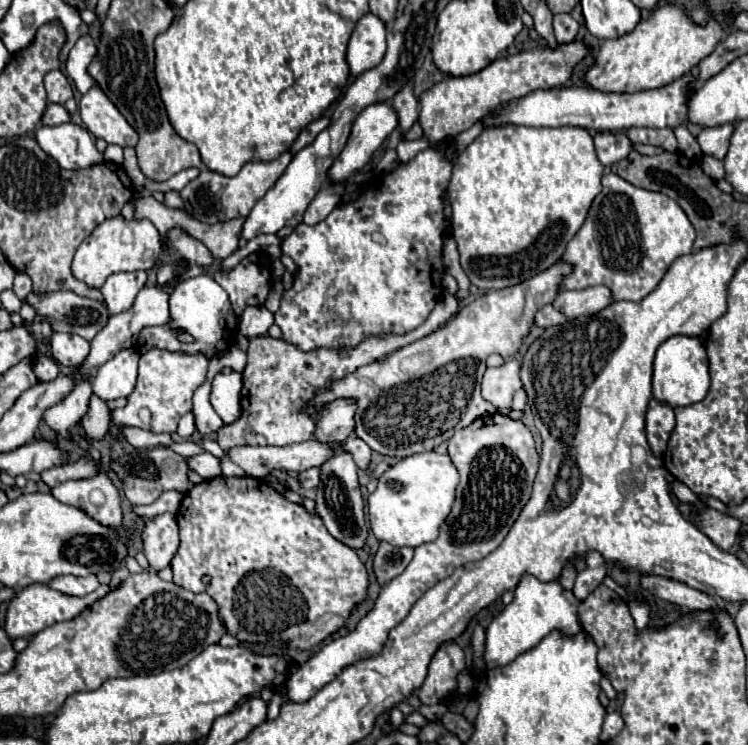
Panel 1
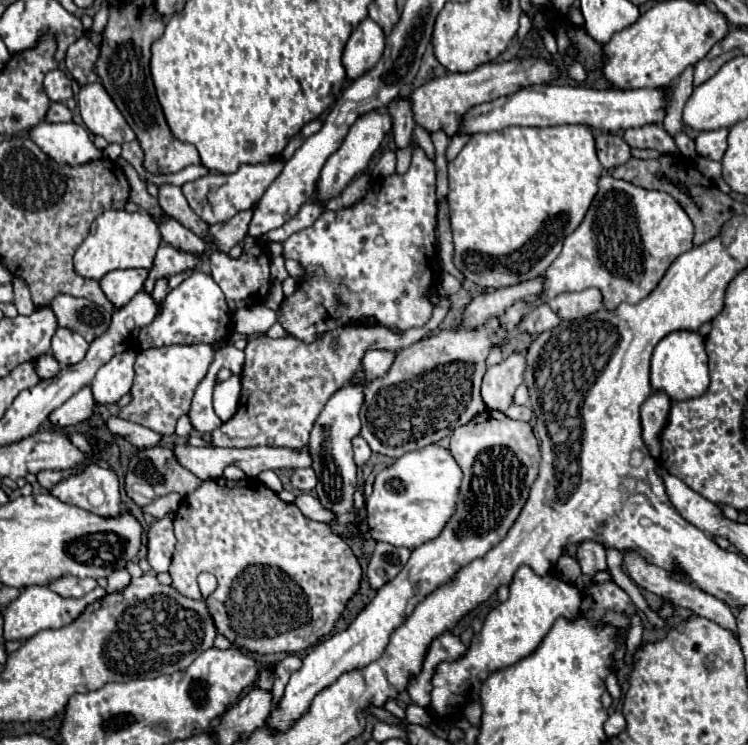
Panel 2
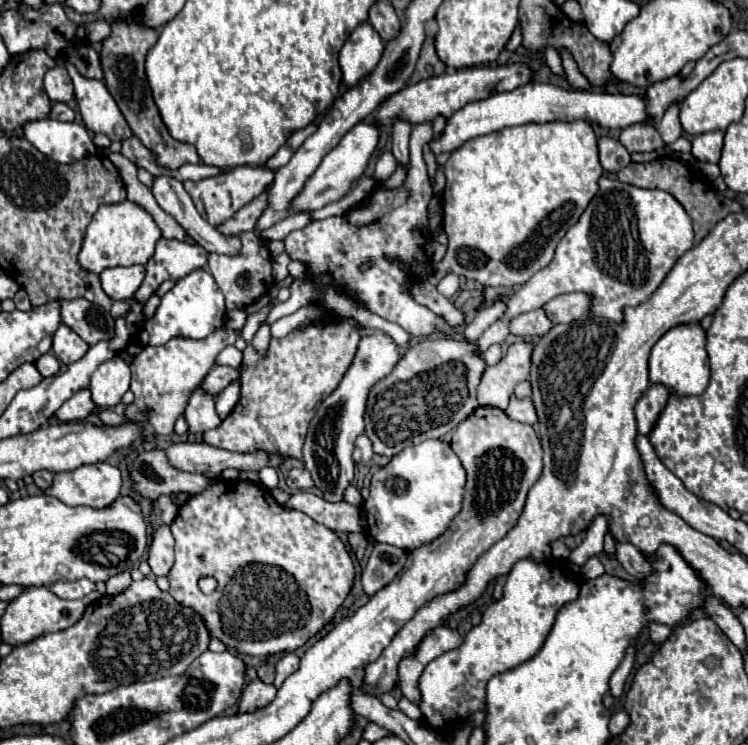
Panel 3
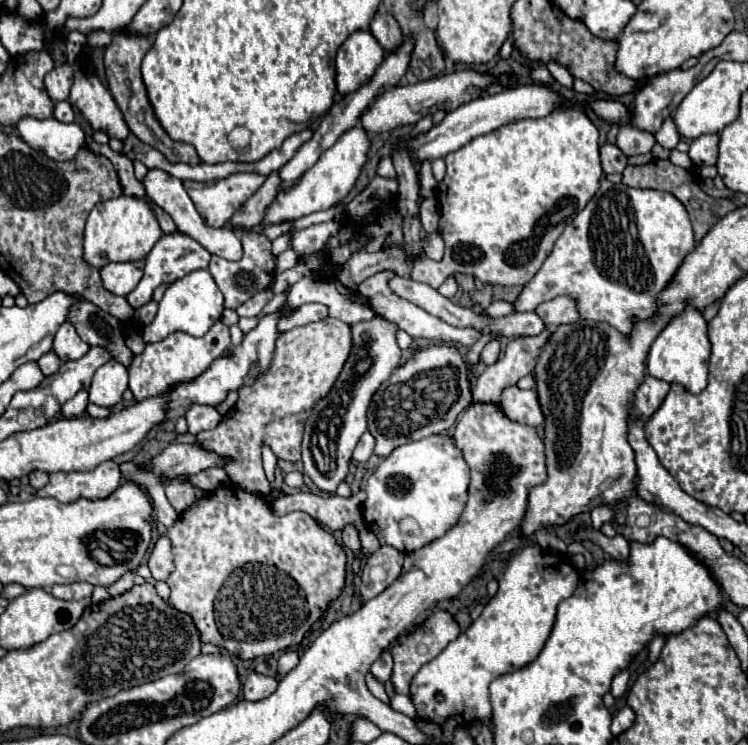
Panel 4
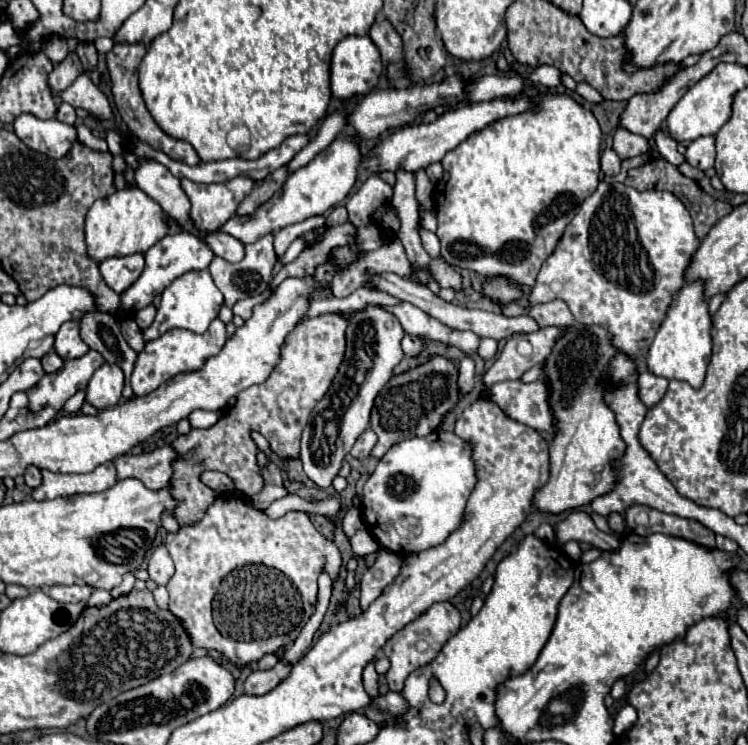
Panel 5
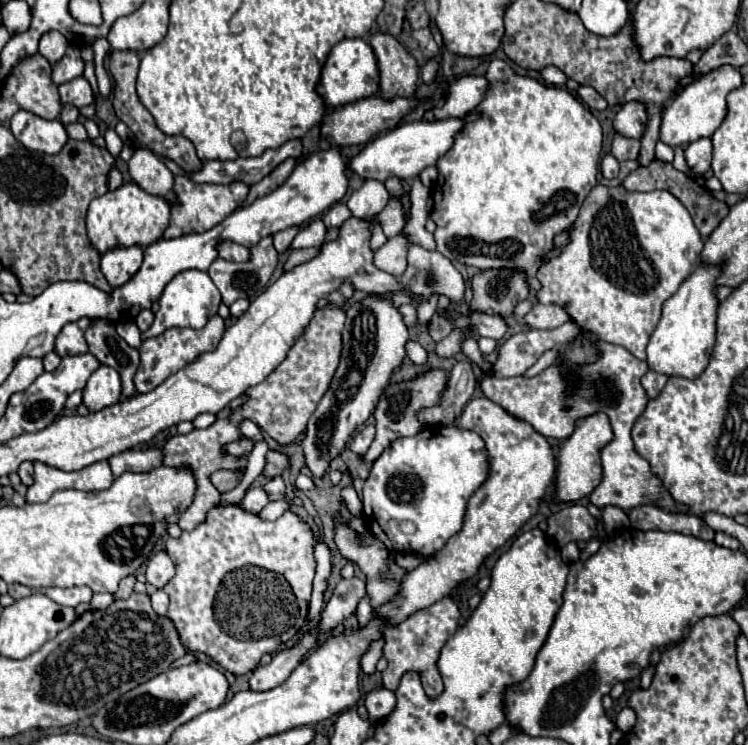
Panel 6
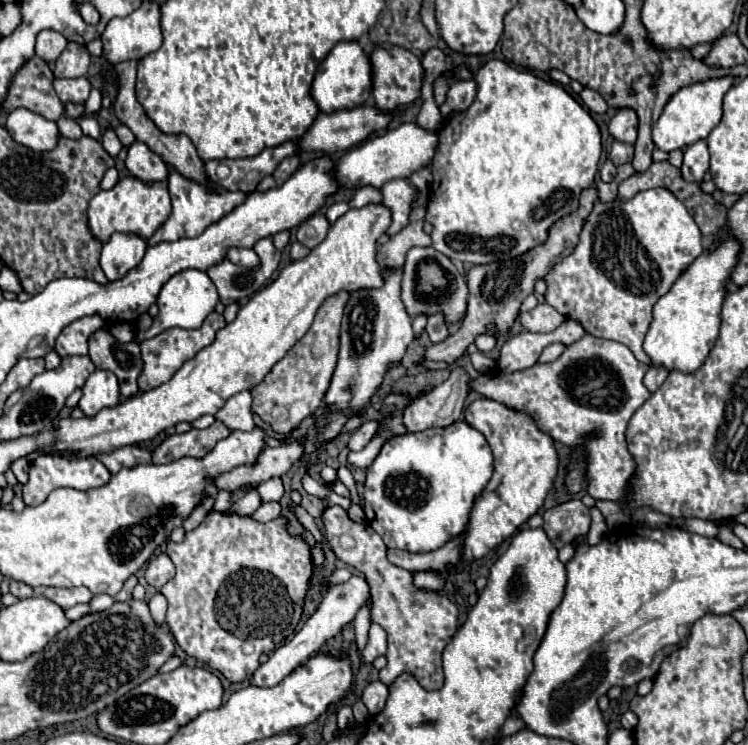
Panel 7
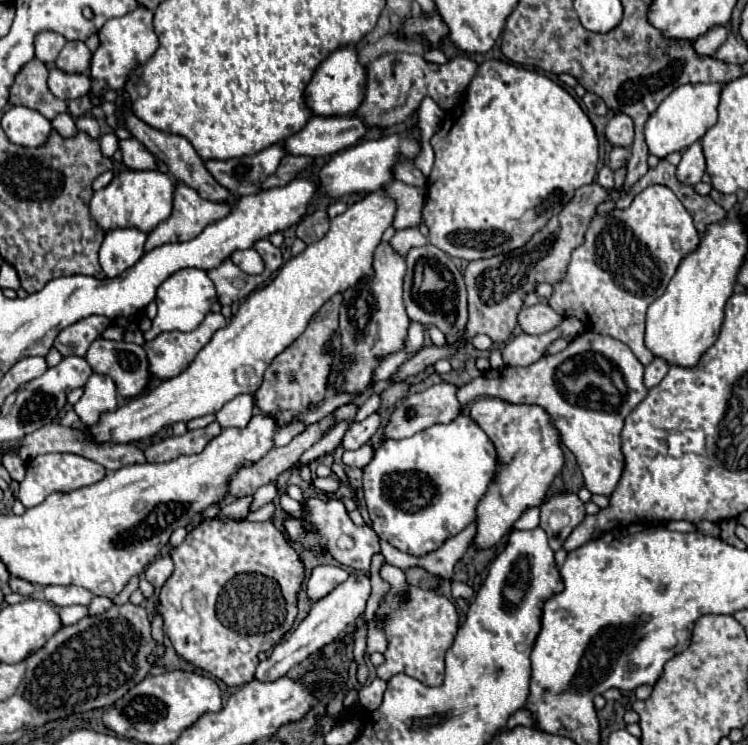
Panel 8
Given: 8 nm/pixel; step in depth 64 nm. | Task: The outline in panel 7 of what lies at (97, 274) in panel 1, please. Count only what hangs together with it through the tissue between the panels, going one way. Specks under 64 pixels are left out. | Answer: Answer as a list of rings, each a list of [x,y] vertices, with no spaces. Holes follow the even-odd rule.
[[[122,178],[112,190],[98,192],[88,206],[88,226],[96,240],[106,244],[114,232],[134,234],[144,240],[152,238],[152,234],[168,220],[170,216],[170,194],[166,182],[158,184],[144,184],[138,178]]]

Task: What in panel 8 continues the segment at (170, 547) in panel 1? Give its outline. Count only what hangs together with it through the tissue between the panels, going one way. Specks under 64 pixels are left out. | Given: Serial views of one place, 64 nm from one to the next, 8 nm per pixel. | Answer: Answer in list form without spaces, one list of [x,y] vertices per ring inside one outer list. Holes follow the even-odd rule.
[[[160,556],[156,558],[148,568],[146,568],[146,580],[158,590],[174,572],[174,564],[172,564],[172,558],[170,556]]]

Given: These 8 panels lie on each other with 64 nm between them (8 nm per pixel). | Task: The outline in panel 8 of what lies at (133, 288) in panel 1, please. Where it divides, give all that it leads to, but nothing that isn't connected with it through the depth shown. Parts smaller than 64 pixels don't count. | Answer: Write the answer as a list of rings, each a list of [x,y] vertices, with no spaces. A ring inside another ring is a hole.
[[[116,228],[106,232],[100,248],[100,266],[108,278],[120,276],[144,256],[146,234],[136,228]]]

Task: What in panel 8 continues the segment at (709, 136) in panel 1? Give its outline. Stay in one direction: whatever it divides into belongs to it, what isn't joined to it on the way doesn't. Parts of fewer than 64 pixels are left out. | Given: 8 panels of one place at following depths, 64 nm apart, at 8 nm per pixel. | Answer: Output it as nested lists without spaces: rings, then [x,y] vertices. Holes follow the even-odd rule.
[[[694,142],[684,154],[682,154],[682,162],[678,164],[676,176],[680,182],[684,184],[698,184],[702,180],[702,174],[706,172],[706,158],[702,152],[702,144]]]

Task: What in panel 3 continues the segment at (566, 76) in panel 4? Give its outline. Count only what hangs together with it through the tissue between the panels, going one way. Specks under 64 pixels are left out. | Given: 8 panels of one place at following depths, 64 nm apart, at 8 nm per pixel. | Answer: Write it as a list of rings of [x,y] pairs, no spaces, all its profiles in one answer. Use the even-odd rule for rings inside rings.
[[[546,46],[544,50],[544,58],[546,58],[546,64],[550,66],[550,70],[558,76],[564,76],[564,70],[562,70],[562,64],[560,64],[560,56],[558,56],[558,50],[554,46]]]

